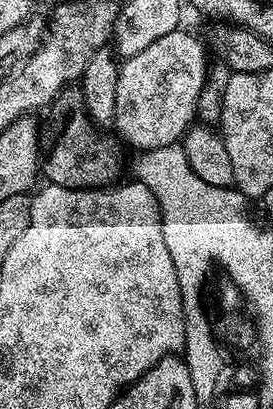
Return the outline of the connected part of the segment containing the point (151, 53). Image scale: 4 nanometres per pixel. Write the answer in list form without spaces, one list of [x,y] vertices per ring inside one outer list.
[[[184,30],[163,34],[147,50],[128,57],[117,69],[112,122],[116,135],[136,150],[178,143],[194,123],[209,66],[204,46]]]

